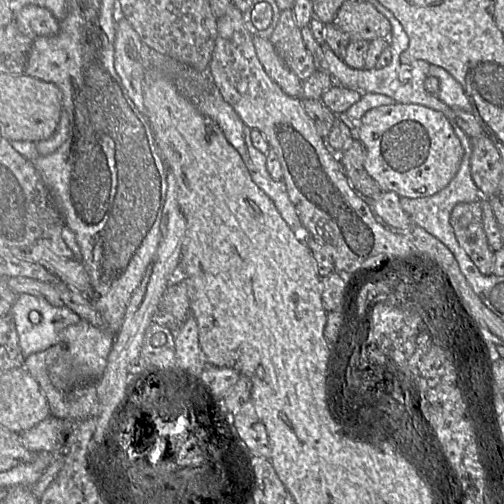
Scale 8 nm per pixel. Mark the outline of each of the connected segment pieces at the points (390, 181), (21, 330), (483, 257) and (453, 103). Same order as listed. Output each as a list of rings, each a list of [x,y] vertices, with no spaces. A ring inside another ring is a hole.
[[[395,102],[368,110],[355,128],[355,137],[365,145],[364,169],[377,182],[381,191],[393,191],[400,197],[429,197],[444,189],[459,170],[464,150],[454,125],[441,112],[423,105]]]
[[[20,294],[12,305],[10,315],[13,318],[19,345],[24,357],[41,352],[59,342],[59,335],[68,326],[79,323],[82,319],[66,306],[56,307],[43,298],[30,294]]]
[[[480,202],[458,203],[450,214],[450,224],[460,247],[466,252],[478,270],[485,276],[493,274],[495,252],[490,248],[483,228],[483,212]]]
[[[430,65],[428,74],[439,79],[437,97],[451,109],[462,109],[474,114],[474,105],[468,99],[461,84],[444,68]]]

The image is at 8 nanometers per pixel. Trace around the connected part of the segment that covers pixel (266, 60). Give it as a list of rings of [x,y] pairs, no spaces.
[[[253,37],[256,54],[267,75],[291,97],[302,98],[303,81],[280,59],[269,39]]]

